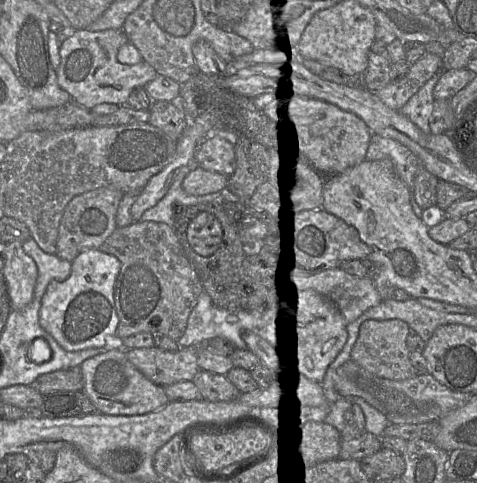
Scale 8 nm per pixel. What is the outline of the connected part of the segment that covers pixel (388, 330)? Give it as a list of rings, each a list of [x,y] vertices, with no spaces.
[[[399,319],[367,320],[362,323],[359,335],[351,351],[351,359],[369,373],[390,380],[405,380],[418,375],[413,367],[406,344],[411,331],[409,325]]]

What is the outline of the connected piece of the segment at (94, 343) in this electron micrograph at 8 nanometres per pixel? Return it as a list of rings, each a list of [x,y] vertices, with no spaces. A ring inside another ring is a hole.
[[[87,249],[72,261],[72,270],[64,281],[51,281],[43,295],[39,323],[66,351],[103,348],[116,337],[119,318],[114,290],[121,269],[120,261],[99,249]]]

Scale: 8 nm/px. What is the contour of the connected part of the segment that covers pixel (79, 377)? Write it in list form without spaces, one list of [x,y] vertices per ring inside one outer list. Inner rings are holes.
[[[79,366],[43,374],[30,385],[42,395],[51,391],[80,391],[84,378]]]

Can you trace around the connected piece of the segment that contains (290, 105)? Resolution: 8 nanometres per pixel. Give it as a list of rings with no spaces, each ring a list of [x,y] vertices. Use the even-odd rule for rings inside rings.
[[[281,95],[275,96],[262,113],[279,128],[300,156],[318,169],[324,181],[366,159],[372,132],[360,117],[334,104],[308,97]]]

